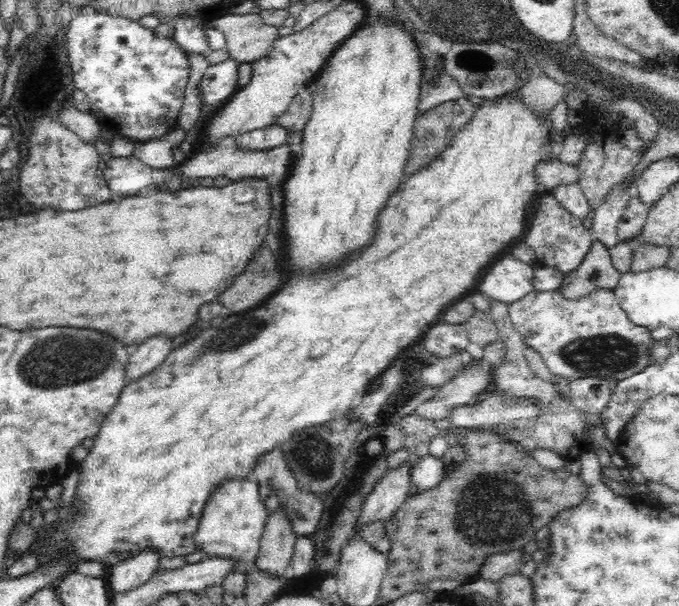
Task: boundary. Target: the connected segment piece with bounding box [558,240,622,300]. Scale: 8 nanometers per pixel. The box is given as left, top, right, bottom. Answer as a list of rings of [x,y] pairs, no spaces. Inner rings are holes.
[[[594,240],[584,262],[576,270],[565,273],[558,288],[563,298],[574,300],[590,294],[590,290],[615,290],[622,273],[611,265],[608,250],[599,240]]]

